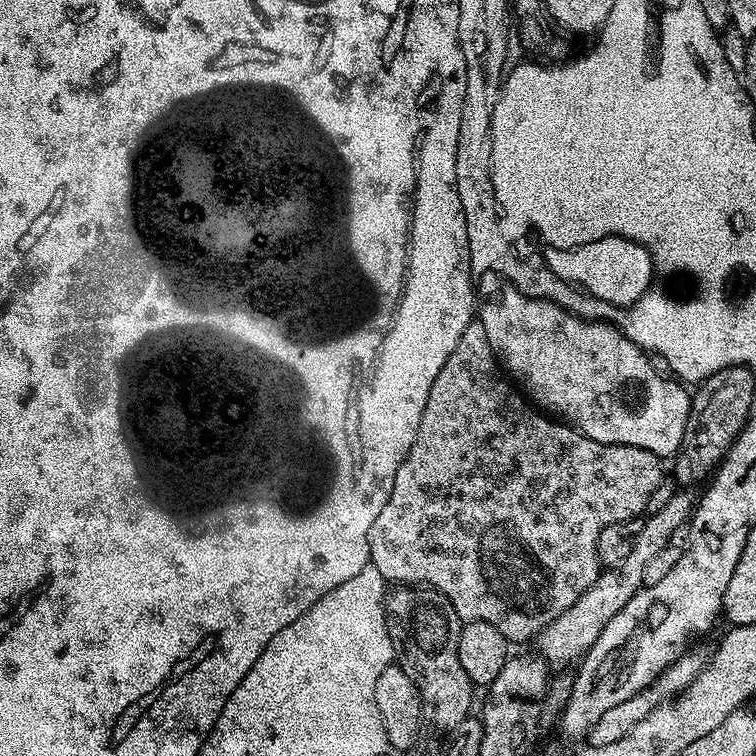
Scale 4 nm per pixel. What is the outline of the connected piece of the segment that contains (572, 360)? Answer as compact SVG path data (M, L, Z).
M496 272L479 273L474 291L478 297L478 319L482 326L486 326L486 339L497 361L527 393L537 409L572 425L582 434L594 438L594 442L638 446L661 458L675 457L686 430L692 398L681 381L669 378L659 367L656 369L651 364L653 361L649 353L633 341L616 336L612 328L600 328L600 324L580 324L580 320L573 320L573 312L558 307L555 302L527 296Z

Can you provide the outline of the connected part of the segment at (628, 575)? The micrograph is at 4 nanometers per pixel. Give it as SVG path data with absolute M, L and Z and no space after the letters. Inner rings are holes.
M676 491L670 498L670 502L662 506L662 510L651 513L647 517L649 520L645 519L641 523L634 550L630 550L630 558L626 558L626 562L622 562L616 568L604 568L597 580L584 591L578 598L578 602L574 602L570 610L558 614L558 618L554 618L534 637L535 651L543 656L549 665L572 666L582 660L584 655L592 649L594 642L598 642L610 618L614 618L614 614L618 614L618 610L622 610L622 606L626 606L630 598L634 598L639 588L645 587L642 574L646 570L646 565L650 563L650 558L654 558L654 554L658 554L662 546L666 546L666 542L670 540L674 530L678 530L678 526L691 521L694 496L692 500L688 492L691 491Z

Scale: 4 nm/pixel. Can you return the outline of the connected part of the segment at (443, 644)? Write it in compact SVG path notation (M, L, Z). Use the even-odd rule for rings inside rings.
M396 586L385 595L384 617L388 623L388 633L392 639L393 649L398 653L399 659L406 665L407 671L416 681L416 689L420 695L420 714L425 725L437 728L440 732L451 734L462 721L469 719L472 708L472 680L462 670L462 662L458 662L458 638L460 628L448 628L450 609L443 596L435 590L425 591L416 586Z

